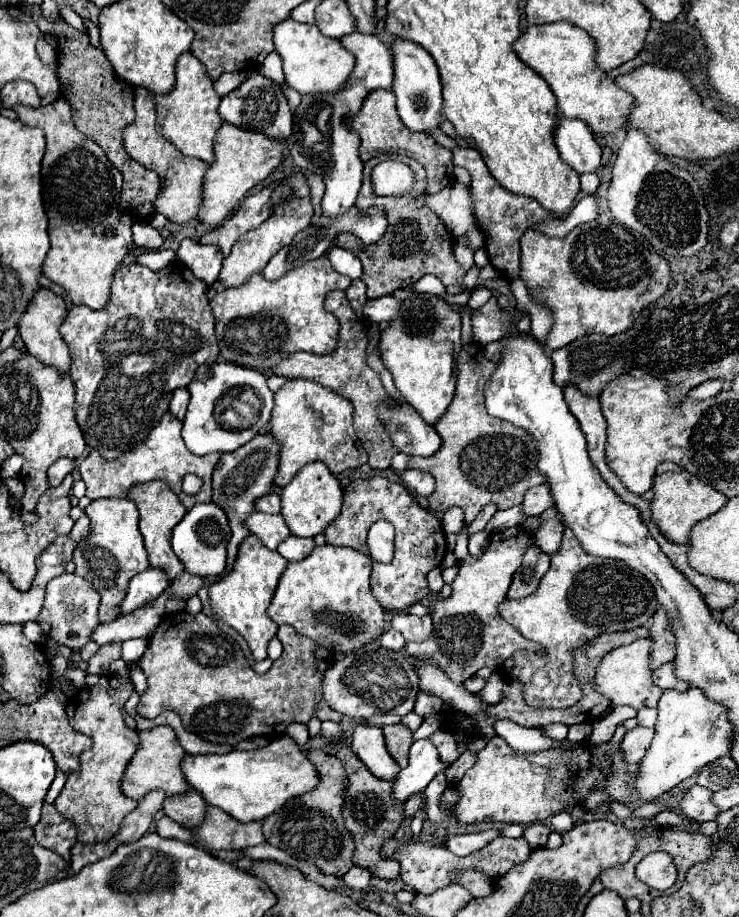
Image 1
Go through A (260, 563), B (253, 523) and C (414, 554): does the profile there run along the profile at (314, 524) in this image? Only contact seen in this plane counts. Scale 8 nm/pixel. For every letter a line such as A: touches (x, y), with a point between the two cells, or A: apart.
A: apart
B: touches (285, 523)
C: touches (338, 514)

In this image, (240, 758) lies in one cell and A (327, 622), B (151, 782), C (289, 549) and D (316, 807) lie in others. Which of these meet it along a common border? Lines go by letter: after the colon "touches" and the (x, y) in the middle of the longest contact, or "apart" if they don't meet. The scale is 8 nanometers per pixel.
A: apart
B: touches (182, 771)
C: apart
D: touches (302, 794)

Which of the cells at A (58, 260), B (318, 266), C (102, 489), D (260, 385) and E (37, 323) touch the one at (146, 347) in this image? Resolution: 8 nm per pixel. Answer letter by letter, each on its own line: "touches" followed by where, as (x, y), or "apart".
A: touches (108, 296)
B: touches (214, 329)
C: touches (133, 447)
D: touches (198, 367)
E: touches (64, 340)

